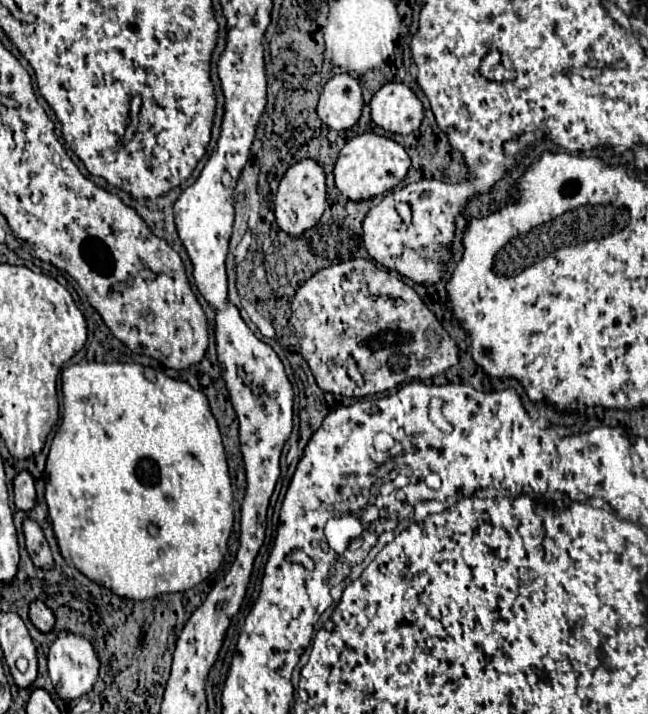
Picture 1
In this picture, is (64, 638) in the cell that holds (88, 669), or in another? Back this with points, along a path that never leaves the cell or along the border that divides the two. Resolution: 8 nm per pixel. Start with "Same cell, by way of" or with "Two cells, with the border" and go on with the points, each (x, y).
Same cell, by way of (80, 656)

